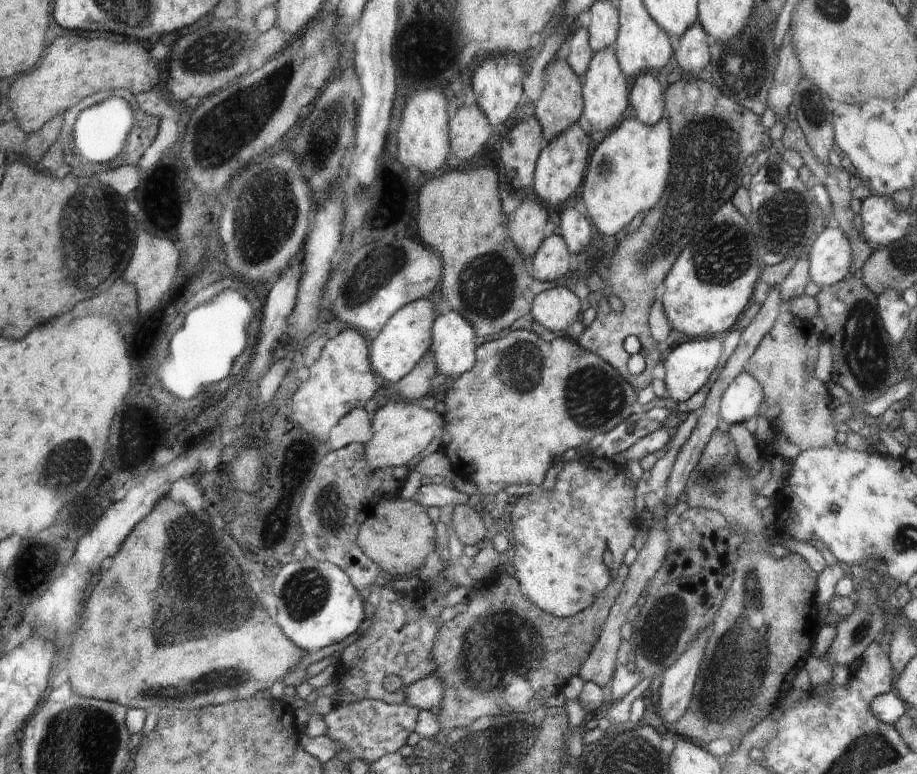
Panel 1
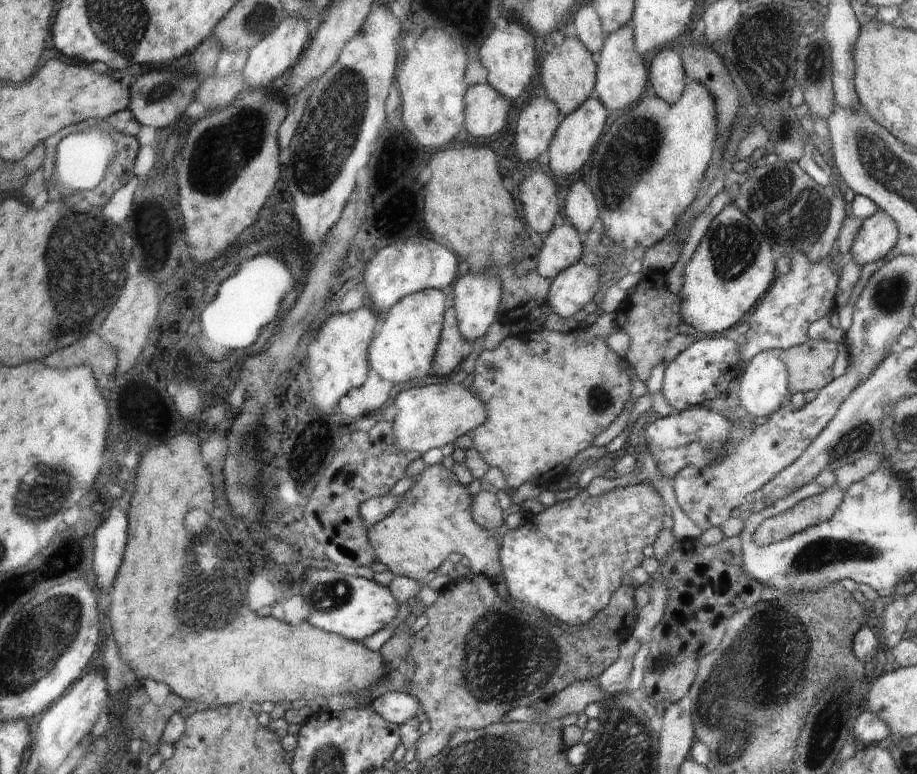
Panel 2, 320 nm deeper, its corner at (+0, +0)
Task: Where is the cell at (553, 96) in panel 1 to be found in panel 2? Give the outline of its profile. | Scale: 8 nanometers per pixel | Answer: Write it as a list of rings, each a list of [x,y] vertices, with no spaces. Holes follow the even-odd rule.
[[[576,37],[565,38],[562,44],[551,46],[542,62],[541,69],[546,96],[556,104],[564,116],[575,113],[594,90],[596,64],[588,48]]]

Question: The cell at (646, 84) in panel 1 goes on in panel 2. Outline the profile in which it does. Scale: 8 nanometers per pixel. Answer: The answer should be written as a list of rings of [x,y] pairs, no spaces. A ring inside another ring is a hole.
[[[665,47],[649,59],[651,67],[650,93],[664,102],[676,104],[686,89],[686,68],[682,56],[674,52],[674,47]]]

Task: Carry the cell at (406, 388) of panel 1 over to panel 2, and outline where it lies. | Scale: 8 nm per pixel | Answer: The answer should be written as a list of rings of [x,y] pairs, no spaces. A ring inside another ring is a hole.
[[[450,304],[447,317],[444,318],[443,339],[439,343],[439,351],[435,354],[435,362],[432,362],[430,374],[437,377],[450,374],[460,364],[464,346],[466,342],[464,342],[463,335],[460,334],[454,306]]]

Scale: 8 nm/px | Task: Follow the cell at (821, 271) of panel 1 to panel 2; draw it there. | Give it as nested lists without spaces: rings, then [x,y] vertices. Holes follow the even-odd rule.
[[[878,211],[873,216],[862,219],[862,226],[856,232],[850,253],[845,258],[852,257],[856,266],[864,266],[887,257],[897,243],[896,222],[888,214]]]

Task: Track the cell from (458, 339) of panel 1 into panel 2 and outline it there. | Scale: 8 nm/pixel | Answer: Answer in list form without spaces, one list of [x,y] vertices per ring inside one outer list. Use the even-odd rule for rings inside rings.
[[[490,270],[482,272],[482,274],[474,274],[474,272],[468,271],[466,276],[462,276],[459,282],[452,286],[450,304],[454,306],[460,334],[464,338],[468,338],[469,343],[472,343],[472,338],[484,336],[486,330],[490,328],[490,324],[496,320],[502,288],[503,283],[500,282],[500,278],[496,274],[490,274]]]

